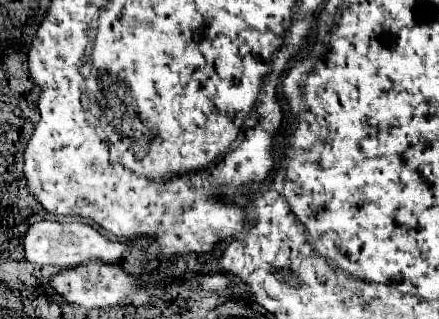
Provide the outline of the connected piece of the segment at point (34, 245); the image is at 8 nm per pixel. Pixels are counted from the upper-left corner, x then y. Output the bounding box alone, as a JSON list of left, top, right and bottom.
[24,220,134,268]

